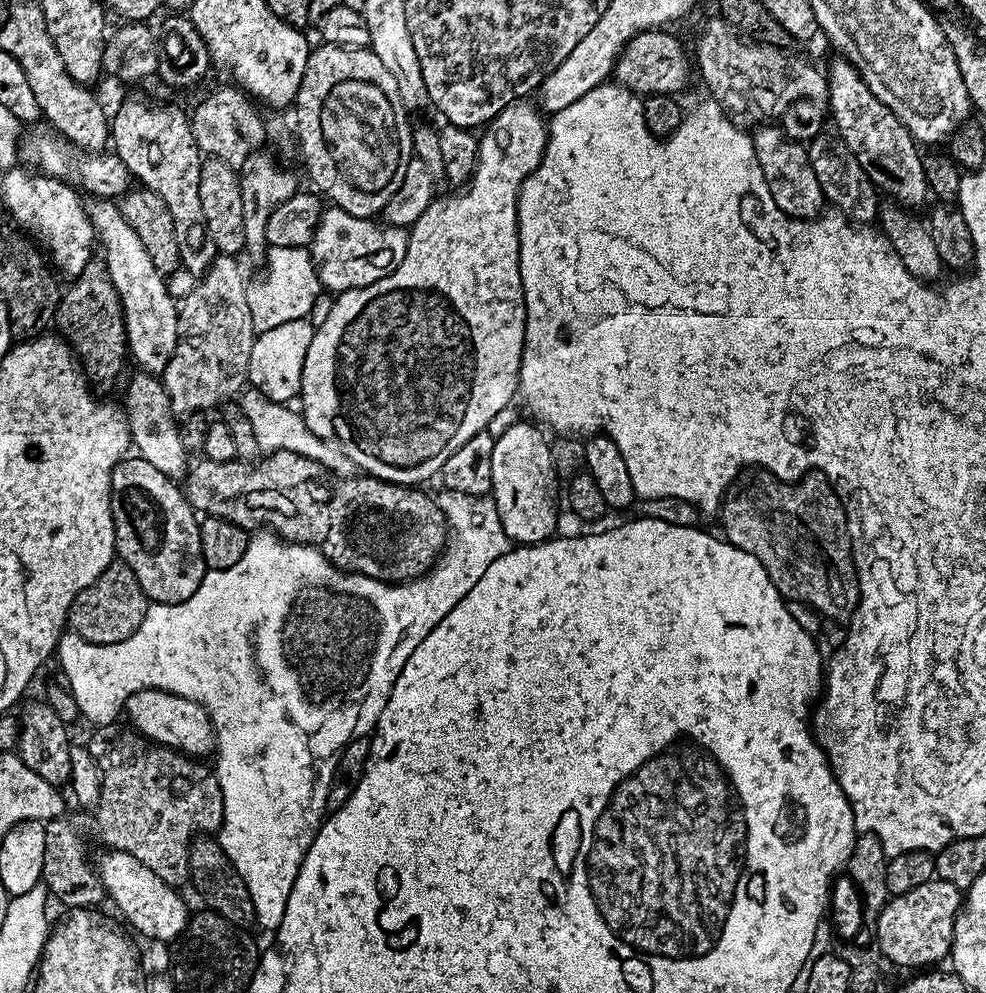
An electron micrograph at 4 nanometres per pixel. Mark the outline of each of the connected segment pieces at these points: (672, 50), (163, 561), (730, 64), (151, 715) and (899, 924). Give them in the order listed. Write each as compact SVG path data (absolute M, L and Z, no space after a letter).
M649 28L647 32L640 32L630 38L630 42L626 42L626 46L621 50L614 69L615 83L630 89L641 98L650 95L680 94L691 76L694 76L694 64L690 59L689 49L687 52L678 37L671 36L668 30L660 28Z
M139 458L121 460L115 470L112 471L112 521L116 531L116 556L123 560L126 566L130 566L130 570L134 570L134 578L138 578L138 586L142 586L142 590L148 595L149 601L158 604L181 604L186 602L186 598L190 598L190 594L194 594L194 590L198 590L206 571L202 558L200 520L192 505L188 503L188 497L184 495L181 485L173 477L162 474L162 470L158 470L158 466L150 466L150 462Z
M715 19L705 22L696 52L694 48L698 76L708 87L707 95L737 126L752 130L765 122L779 121L784 111L799 99L828 100L827 75L810 61L795 56L792 50L761 44L741 34L727 20Z
M147 688L129 696L126 716L127 712L127 723L149 740L156 741L157 744L165 744L167 748L174 748L177 752L185 753L193 758L204 758L207 752L213 751L216 733L212 730L208 711L190 698L175 696L157 688Z
M935 878L906 894L892 896L887 906L876 917L875 947L885 961L889 960L900 968L920 970L925 966L939 965L936 963L951 953L956 916L961 907L961 889L950 886L950 882Z

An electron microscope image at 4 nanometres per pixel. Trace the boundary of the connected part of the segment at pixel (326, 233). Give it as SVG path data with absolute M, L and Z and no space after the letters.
M328 206L320 213L320 223L312 235L312 265L316 268L321 285L329 293L365 288L402 266L402 258L406 258L408 249L408 234L408 228L377 222L367 216L346 214L346 210Z

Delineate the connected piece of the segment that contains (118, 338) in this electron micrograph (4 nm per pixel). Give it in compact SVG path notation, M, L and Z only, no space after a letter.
M93 258L86 262L82 274L71 281L69 288L63 289L60 305L56 307L55 327L59 335L72 345L80 367L93 385L112 384L124 368L124 356L129 355L128 335L124 325L122 302L114 282L108 277L108 268L103 259Z

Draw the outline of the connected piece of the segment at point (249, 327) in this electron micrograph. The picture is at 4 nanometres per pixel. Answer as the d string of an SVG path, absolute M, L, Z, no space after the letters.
M217 255L212 265L204 271L204 275L193 283L196 285L189 290L188 297L184 301L182 299L179 301L178 342L162 374L172 415L177 418L190 416L194 412L204 412L215 404L223 405L235 397L232 395L236 391L239 393L248 384L250 350L258 333L254 330L254 322L250 322L250 305L246 303L248 284L236 262L238 262L236 256Z

